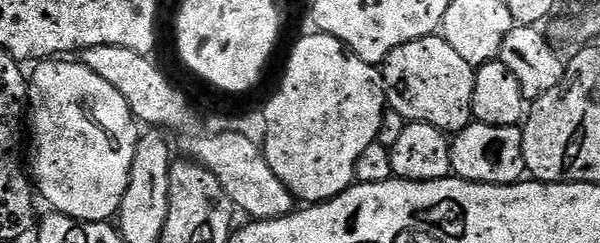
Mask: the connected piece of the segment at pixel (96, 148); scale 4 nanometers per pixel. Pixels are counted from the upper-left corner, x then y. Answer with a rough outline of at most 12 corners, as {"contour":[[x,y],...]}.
{"contour":[[81,62],[27,81],[28,162],[53,211],[105,223],[140,128]]}

